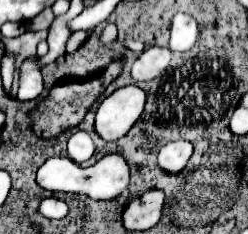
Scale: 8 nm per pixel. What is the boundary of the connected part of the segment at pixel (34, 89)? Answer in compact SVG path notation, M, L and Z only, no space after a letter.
M29 58L21 68L21 80L19 80L19 92L17 92L19 102L35 100L43 92L43 76L37 68L37 62L39 58Z

